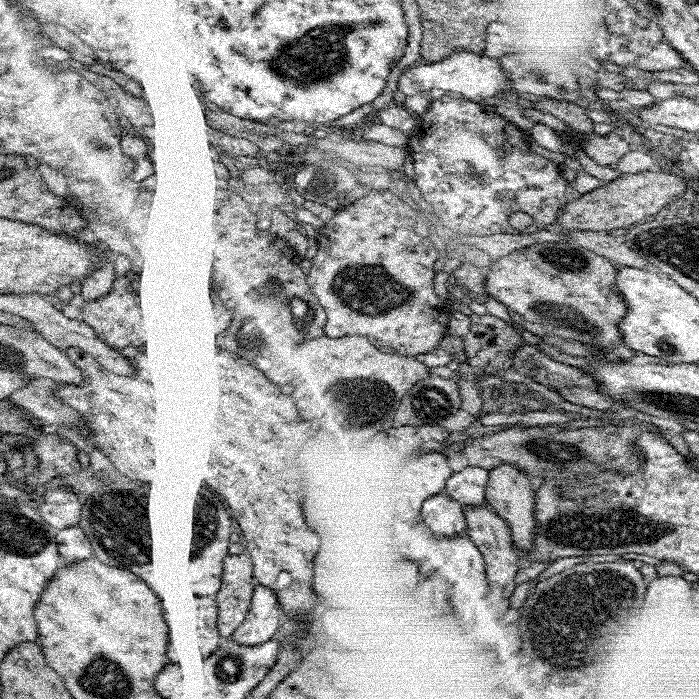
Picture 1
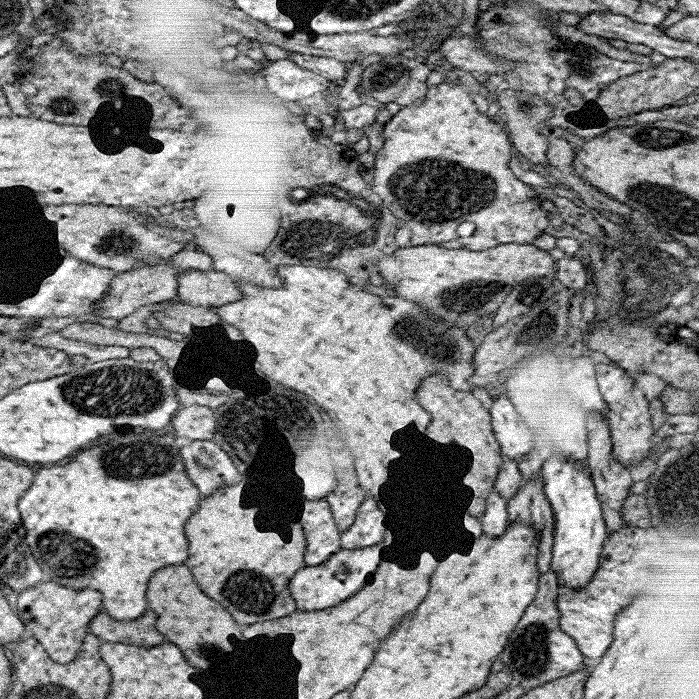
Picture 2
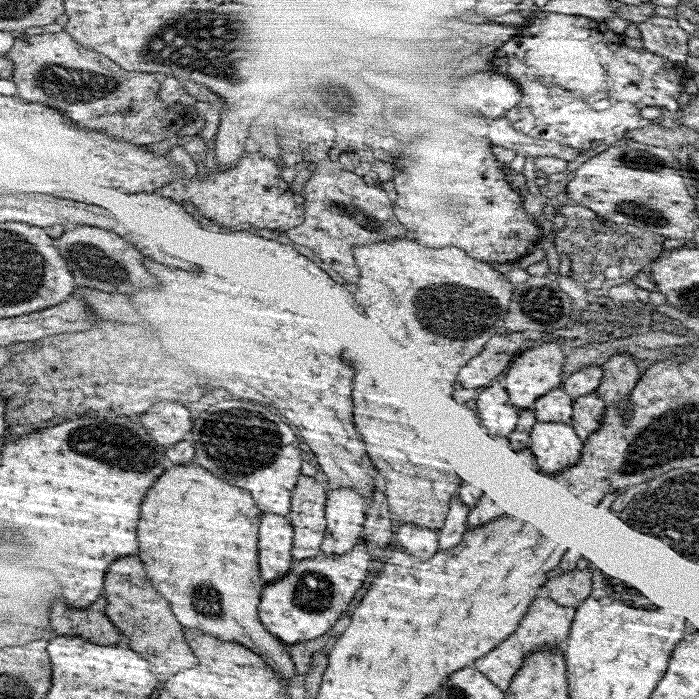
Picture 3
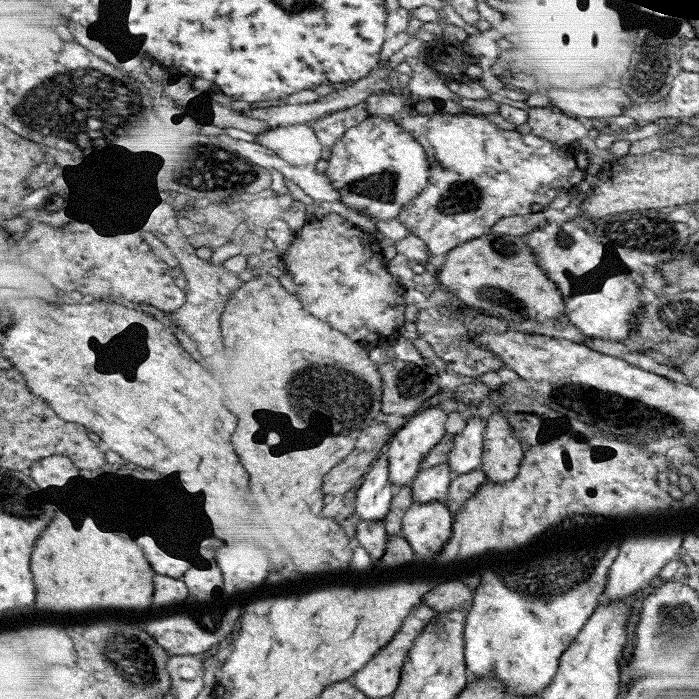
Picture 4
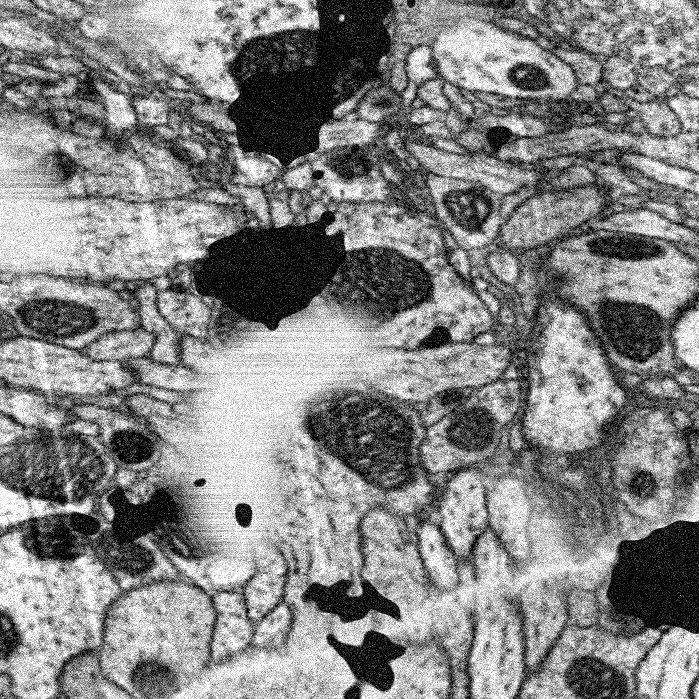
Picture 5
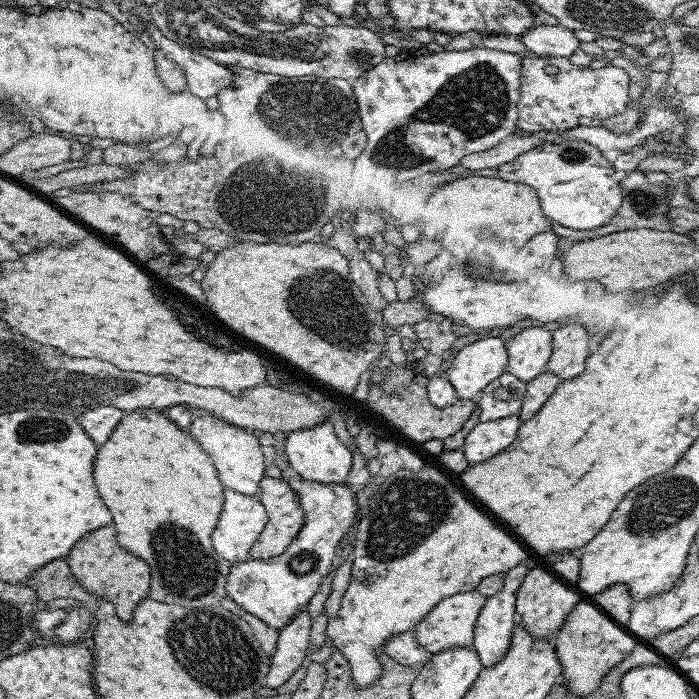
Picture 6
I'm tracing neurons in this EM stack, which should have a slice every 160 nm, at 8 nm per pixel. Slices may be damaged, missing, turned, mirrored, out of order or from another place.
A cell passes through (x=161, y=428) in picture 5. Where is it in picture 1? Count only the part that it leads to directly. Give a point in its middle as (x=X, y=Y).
(x=38, y=396)

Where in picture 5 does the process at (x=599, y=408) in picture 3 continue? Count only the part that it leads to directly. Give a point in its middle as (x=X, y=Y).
(x=544, y=613)

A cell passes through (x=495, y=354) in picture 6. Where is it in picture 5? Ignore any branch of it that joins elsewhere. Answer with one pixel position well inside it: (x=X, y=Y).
(x=464, y=513)

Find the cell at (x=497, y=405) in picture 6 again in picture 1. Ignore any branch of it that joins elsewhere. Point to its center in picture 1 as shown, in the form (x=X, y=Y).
(x=444, y=516)

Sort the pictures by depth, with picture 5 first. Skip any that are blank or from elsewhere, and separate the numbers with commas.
5, 2, 1, 3, 4, 6

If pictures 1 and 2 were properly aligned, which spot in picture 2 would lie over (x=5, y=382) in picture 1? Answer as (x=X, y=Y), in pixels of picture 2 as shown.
(x=123, y=299)

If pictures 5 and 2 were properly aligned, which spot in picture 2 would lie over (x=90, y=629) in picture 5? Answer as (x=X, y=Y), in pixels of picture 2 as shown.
(x=177, y=551)

